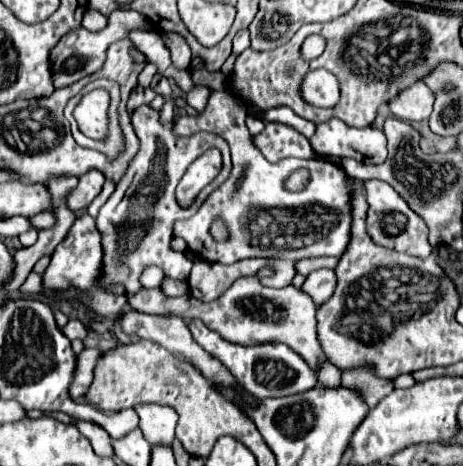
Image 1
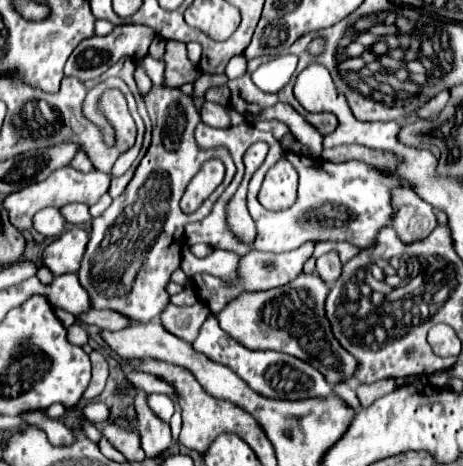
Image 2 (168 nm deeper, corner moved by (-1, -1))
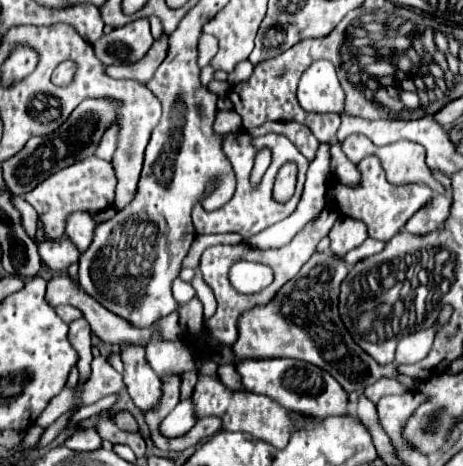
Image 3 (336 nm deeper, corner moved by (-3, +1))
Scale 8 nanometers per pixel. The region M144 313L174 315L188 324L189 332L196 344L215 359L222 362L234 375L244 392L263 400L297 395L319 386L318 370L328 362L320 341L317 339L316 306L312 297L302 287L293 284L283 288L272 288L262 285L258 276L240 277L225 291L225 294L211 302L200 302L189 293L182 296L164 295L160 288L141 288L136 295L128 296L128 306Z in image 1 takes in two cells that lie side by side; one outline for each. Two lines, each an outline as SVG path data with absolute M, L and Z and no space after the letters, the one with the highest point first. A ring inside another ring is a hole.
M258 276L240 277L225 294L211 302L200 302L189 293L168 297L158 287L142 287L136 295L128 296L127 308L163 316L174 315L182 318L185 324L191 320L201 320L205 326L233 344L255 346L264 343L284 343L301 356L315 372L328 362L317 339L315 302L302 287L293 284L283 288L272 288L262 285Z
M191 320L188 328L196 344L222 362L231 375L234 375L244 392L249 393L256 400L297 395L319 386L318 372L311 369L301 356L284 343L264 343L255 346L233 344L219 336L216 331L209 329L201 320Z

